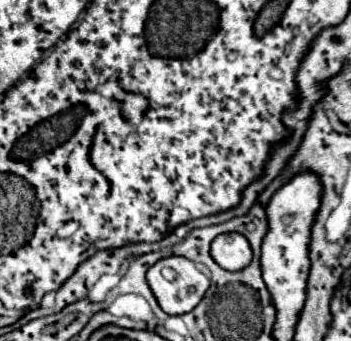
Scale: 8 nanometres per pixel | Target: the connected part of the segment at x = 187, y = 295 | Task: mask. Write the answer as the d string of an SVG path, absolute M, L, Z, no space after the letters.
M165 257L165 259L159 259L153 267L149 267L147 283L149 283L151 291L155 293L161 309L167 315L181 315L181 313L191 311L203 299L205 291L211 285L209 277L203 275L197 269L197 265L187 257Z

